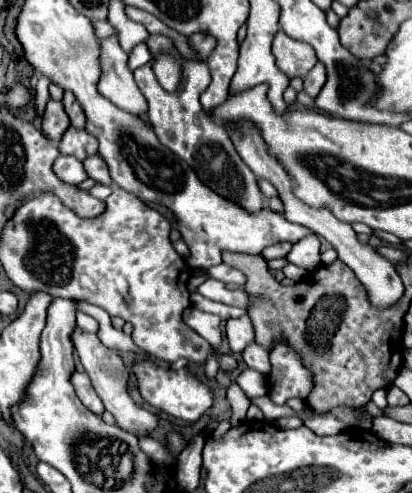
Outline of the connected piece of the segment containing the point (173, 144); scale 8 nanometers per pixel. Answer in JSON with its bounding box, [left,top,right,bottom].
[133,61,265,213]

